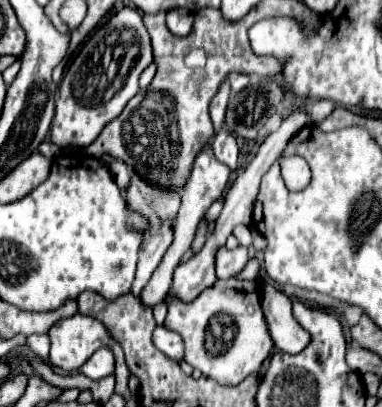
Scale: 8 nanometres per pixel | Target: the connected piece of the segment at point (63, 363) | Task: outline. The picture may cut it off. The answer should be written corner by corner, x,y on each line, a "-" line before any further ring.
80,313
54,323
48,331
48,337
48,359
54,367
60,367
64,371
80,369
102,345
110,345
112,351
118,349
118,343
110,339
106,327
102,327
100,321

